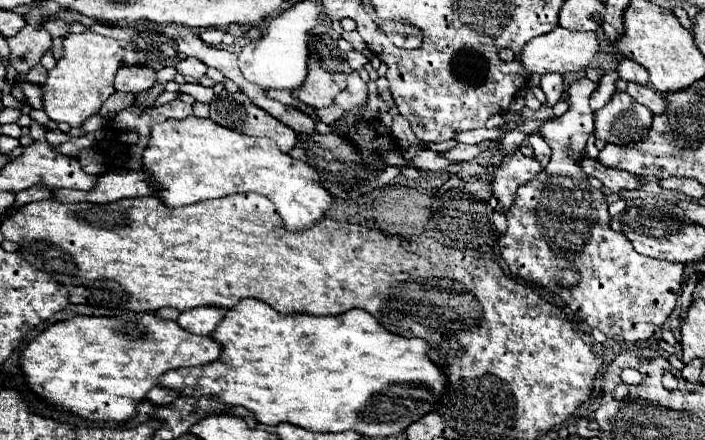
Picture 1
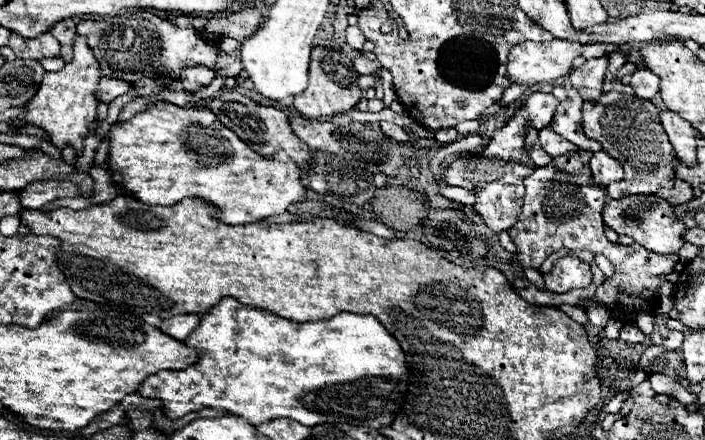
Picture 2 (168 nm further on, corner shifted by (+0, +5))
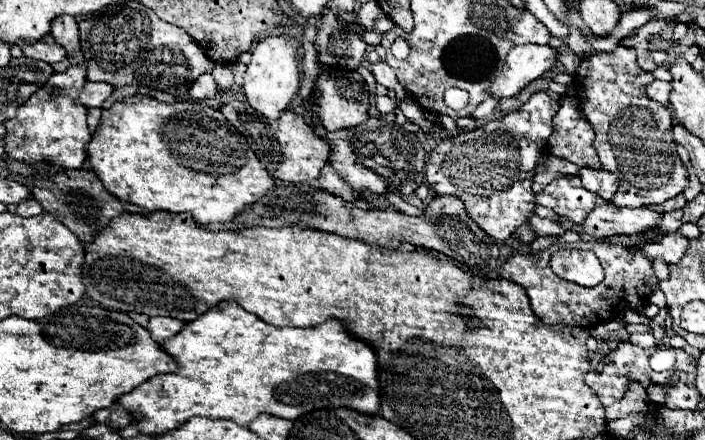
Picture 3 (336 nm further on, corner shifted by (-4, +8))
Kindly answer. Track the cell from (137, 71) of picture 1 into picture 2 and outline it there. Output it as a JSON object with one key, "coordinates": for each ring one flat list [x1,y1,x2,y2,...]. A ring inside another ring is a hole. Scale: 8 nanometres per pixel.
{"coordinates":[[102,78,96,86,96,100,110,104,114,98,118,98,120,94,126,94,132,88,132,84,124,84,122,80,116,78]]}

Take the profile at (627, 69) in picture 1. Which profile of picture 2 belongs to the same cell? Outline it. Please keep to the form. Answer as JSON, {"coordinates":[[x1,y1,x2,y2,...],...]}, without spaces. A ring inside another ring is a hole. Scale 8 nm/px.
{"coordinates":[[638,68,630,78,630,86,634,88,634,94,638,98,652,100,660,92,660,78,648,68]]}

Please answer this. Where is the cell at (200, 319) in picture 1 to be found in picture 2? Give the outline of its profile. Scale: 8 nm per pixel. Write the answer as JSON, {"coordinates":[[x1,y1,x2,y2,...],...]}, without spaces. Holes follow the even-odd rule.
{"coordinates":[[178,314,178,316,162,320,160,330,172,336,174,340,184,340,196,328,196,322,200,322,196,314]]}

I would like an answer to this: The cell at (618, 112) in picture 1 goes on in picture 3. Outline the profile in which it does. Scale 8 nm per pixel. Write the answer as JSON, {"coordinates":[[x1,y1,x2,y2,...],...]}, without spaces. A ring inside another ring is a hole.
{"coordinates":[[628,47,584,57,574,77,580,109,596,133,594,145,602,167,612,171,620,183,632,183,630,195,618,187,614,195,618,201,612,199,614,205,644,207,652,203,664,203,682,193,688,185,688,173,682,163,678,167,664,167,678,163,676,157,672,157,672,153,676,153,676,143,672,139,672,113,670,109,664,109,664,105,656,105,656,101,646,97,642,87,652,81,652,73,640,69,636,51],[642,189,646,193,650,191,652,197,642,197],[626,195,628,199,624,199]]}

